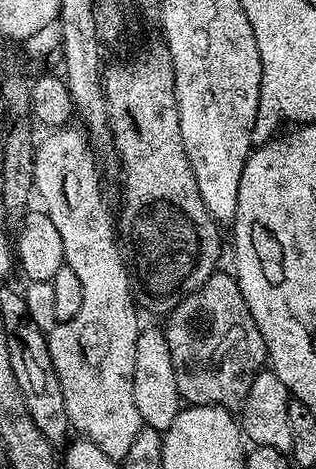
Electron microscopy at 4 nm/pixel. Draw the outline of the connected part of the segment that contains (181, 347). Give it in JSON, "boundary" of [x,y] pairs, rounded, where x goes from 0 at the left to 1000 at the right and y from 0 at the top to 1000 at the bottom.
{"boundary":[[[753,627],[753,640],[696,640],[696,657],[671,665],[576,665],[551,659],[528,676],[532,699],[516,701],[538,738],[538,763],[551,772],[557,802],[608,802],[627,836],[627,857],[703,857],[703,870],[741,874],[741,857],[769,864],[778,840],[848,765],[842,729],[778,652],[778,635]]]}

